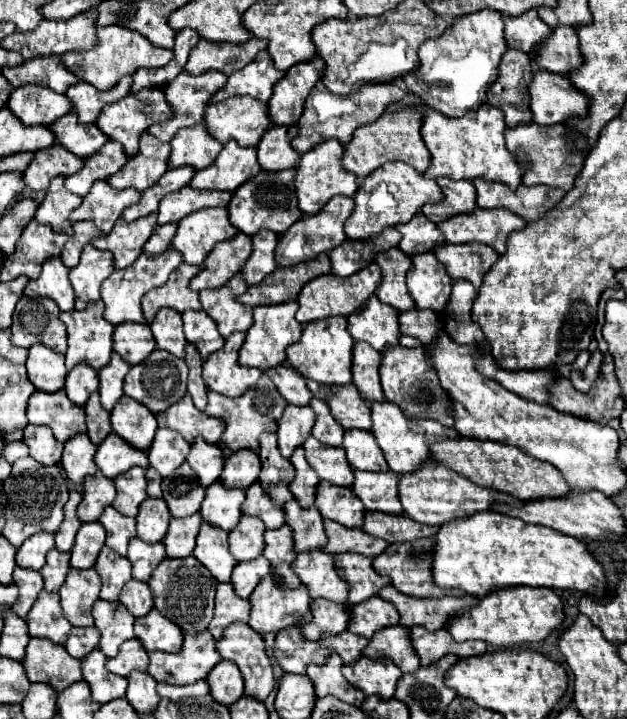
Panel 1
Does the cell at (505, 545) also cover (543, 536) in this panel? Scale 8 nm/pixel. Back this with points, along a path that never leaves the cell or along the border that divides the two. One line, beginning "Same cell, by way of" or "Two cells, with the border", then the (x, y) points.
Same cell, by way of (535, 537)

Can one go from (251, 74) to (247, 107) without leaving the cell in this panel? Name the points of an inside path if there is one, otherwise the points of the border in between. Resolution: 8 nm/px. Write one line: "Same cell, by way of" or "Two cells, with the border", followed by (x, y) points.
Two cells, with the border (211, 102), (219, 103), (220, 101), (225, 101), (230, 97), (250, 96), (254, 99), (257, 99), (258, 101), (267, 103)

